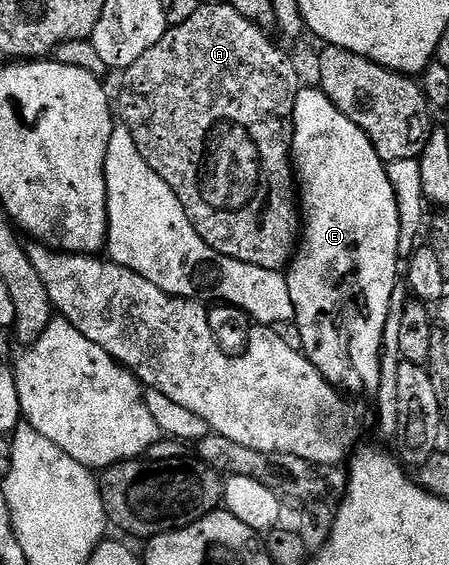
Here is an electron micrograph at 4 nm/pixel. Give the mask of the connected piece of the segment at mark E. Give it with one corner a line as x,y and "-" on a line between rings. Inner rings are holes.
313,86
313,88
302,87
301,93
295,98
291,159
295,173
295,184
299,189
299,216
303,221
303,231
299,236
297,251
287,269
287,279
291,290
295,323
297,329
301,331
301,348
306,358
321,371
323,378
327,378
330,384
340,386
346,393
354,392
357,396
376,397
380,386
381,339
384,334
384,326
387,325
392,291
399,287
397,263
402,263
403,260
399,250
401,226
399,224
399,202
395,196
395,186
391,184
386,161
379,158
379,154
368,134
359,126
355,126
355,122
351,122
351,118
347,118
347,114
340,112
335,106
335,102
331,102
331,98
327,98
325,93
317,86

